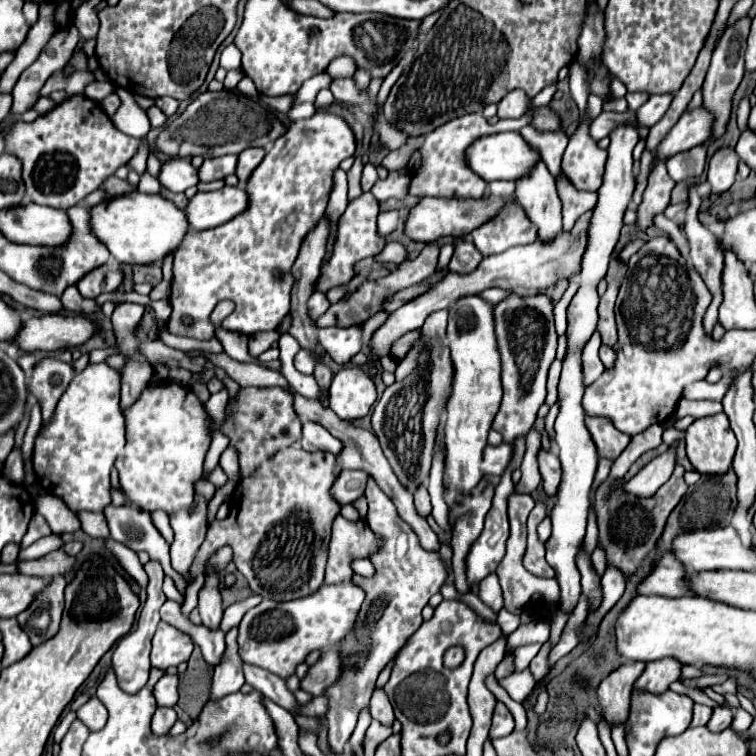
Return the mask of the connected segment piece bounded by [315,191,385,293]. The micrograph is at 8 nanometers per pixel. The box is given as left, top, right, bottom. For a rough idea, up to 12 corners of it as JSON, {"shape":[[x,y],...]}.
{"shape":[[371,191],[339,217],[331,257],[315,289],[327,293],[377,257],[379,201]]}

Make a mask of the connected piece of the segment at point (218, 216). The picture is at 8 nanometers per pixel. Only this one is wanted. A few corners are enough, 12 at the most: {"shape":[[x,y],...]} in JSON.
{"shape":[[243,187],[199,191],[185,213],[203,231],[231,221],[247,207]]}

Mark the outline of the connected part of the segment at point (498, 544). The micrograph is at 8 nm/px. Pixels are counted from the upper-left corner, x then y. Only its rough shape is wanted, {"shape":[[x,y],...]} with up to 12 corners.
{"shape":[[487,515],[467,557],[469,583],[497,569],[509,521]]}

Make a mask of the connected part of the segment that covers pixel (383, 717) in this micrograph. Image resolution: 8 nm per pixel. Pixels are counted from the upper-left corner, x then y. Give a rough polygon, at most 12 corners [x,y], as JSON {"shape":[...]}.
{"shape":[[385,689],[373,691],[369,709],[373,719],[391,725],[395,715]]}

